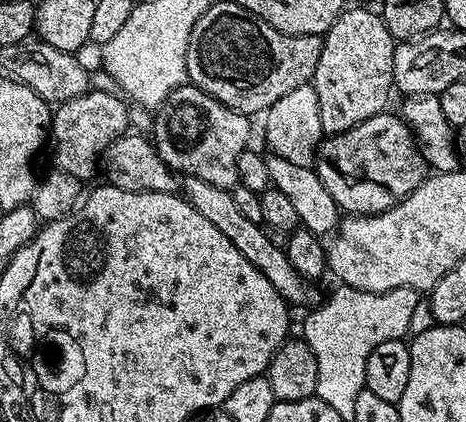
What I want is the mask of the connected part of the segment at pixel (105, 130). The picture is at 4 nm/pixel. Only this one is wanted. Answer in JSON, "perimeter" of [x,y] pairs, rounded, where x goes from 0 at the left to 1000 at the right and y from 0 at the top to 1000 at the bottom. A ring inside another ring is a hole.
{"perimeter":[[[202,209],[120,249],[107,277],[105,310],[120,400],[170,427],[191,424],[206,403],[210,410],[227,353],[279,306],[275,254],[279,249],[253,220]]]}

